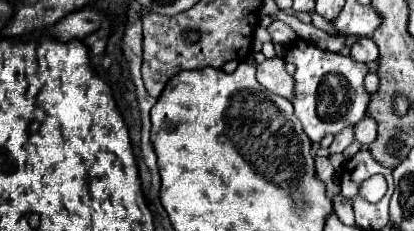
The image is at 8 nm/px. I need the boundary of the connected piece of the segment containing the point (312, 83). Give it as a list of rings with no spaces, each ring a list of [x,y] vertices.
[[[297,39],[289,45],[285,61],[291,61],[297,71],[293,75],[295,79],[295,117],[303,123],[303,131],[307,133],[307,137],[311,141],[321,141],[325,135],[337,135],[339,131],[347,129],[347,127],[355,127],[357,123],[361,123],[365,119],[367,113],[367,105],[369,105],[369,93],[365,91],[364,79],[369,73],[367,65],[355,61],[349,55],[341,55],[341,53],[333,53],[333,51],[323,51],[319,47],[315,47],[313,43],[307,43],[303,39]]]

